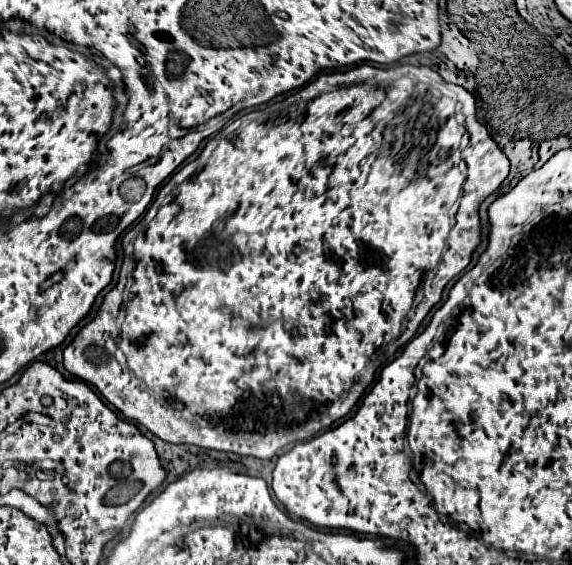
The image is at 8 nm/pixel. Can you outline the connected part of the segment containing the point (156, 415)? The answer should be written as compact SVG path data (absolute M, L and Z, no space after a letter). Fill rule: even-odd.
M361 64L342 73L323 73L311 83L313 85L303 87L281 103L237 119L233 123L233 133L218 133L206 144L195 161L173 173L168 183L157 189L142 220L121 239L125 255L129 258L124 259L122 267L130 267L127 276L131 273L127 315L121 329L117 327L117 316L125 303L123 289L111 289L95 319L87 327L83 327L81 333L69 345L69 349L65 349L65 367L73 365L71 373L75 377L95 385L101 395L111 405L115 405L127 419L145 425L153 435L167 443L185 443L245 457L271 459L281 447L311 439L317 431L327 429L335 421L345 417L355 407L363 391L373 383L375 371L387 365L389 359L393 359L395 353L401 349L393 341L397 341L397 333L401 333L401 325L405 325L403 319L409 315L421 285L424 283L425 296L414 310L414 319L407 319L407 324L421 324L431 307L439 303L445 285L471 263L471 255L481 243L481 219L477 213L479 203L487 195L497 191L509 175L509 159L491 139L485 123L476 120L475 97L463 87L445 82L438 72L430 67L402 64L379 68ZM397 111L409 115L409 131L407 117L401 121L401 125L395 125L391 129L387 129L389 125L375 123L381 117L391 117L391 123L399 123L395 119ZM463 133L473 134L470 134L467 146L459 153L459 139ZM461 154L467 167L467 179L459 169Z

